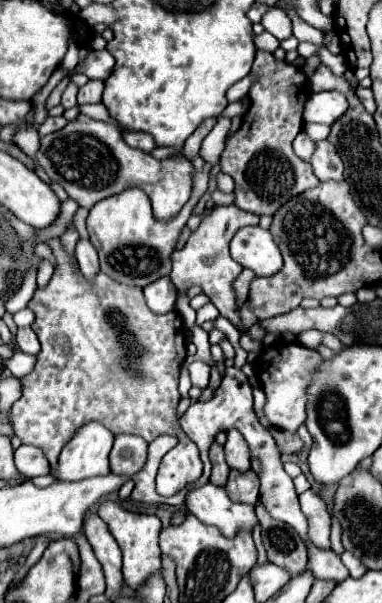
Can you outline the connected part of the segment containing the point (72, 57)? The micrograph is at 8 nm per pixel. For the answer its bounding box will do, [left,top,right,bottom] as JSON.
[60,44,80,72]

